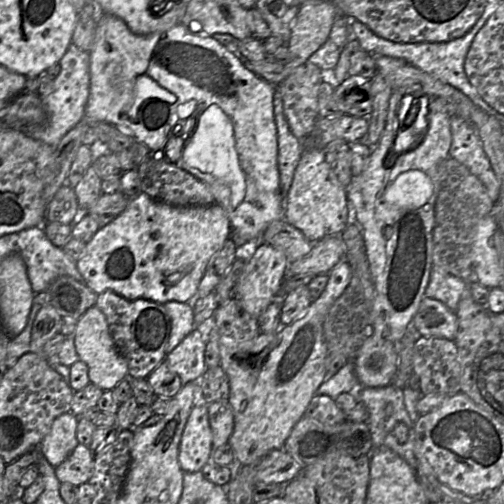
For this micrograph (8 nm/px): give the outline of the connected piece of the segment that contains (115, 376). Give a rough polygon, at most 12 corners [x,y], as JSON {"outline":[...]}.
{"outline":[[92,306],[74,344],[90,383],[113,390],[128,376],[106,317]]}

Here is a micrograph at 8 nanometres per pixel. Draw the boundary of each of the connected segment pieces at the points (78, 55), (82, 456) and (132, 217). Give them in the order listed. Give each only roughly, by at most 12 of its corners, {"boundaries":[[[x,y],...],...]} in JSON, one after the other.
{"boundaries":[[[71,43],[53,90],[47,121],[15,128],[52,147],[83,119],[90,55]],[[78,444],[55,468],[61,483],[88,483],[95,456]],[[141,192],[86,242],[96,294],[187,302],[231,237],[216,202]]]}

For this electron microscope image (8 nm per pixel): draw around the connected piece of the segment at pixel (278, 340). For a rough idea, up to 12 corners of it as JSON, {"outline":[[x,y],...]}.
{"outline":[[346,260],[291,325],[238,342],[214,318],[236,464],[282,450],[325,380]]}

